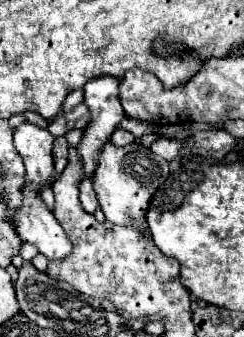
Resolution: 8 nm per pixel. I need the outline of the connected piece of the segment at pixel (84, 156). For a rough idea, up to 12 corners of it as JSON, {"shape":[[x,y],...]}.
{"shape":[[93,78],[91,114],[77,144],[83,178],[93,176],[103,146],[125,118],[119,80]]}

